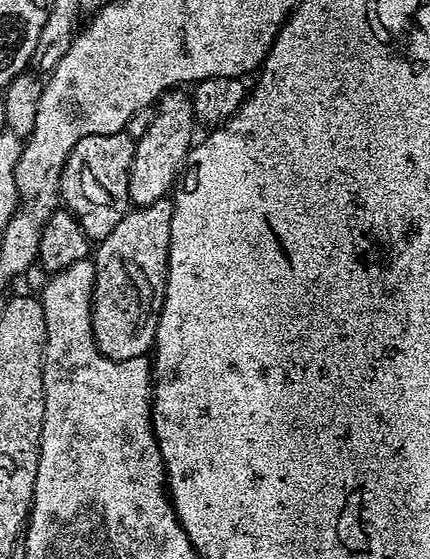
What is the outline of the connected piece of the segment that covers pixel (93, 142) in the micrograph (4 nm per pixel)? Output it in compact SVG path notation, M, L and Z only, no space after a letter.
M126 131L117 134L93 134L81 138L69 154L59 179L59 199L62 207L71 212L87 239L104 240L113 234L113 226L129 211L129 170L135 153L135 141Z

